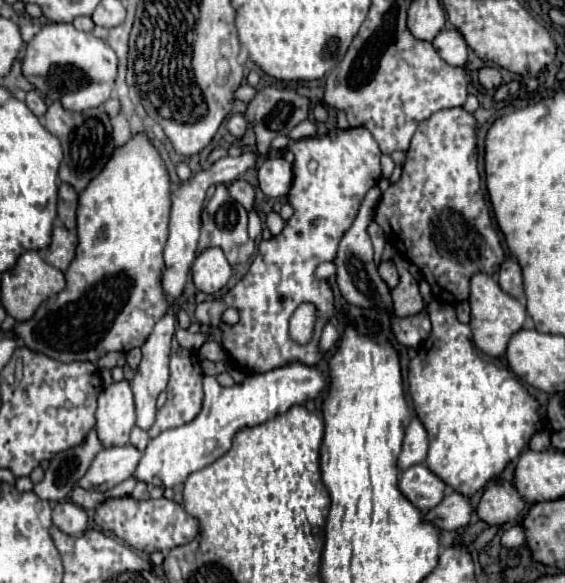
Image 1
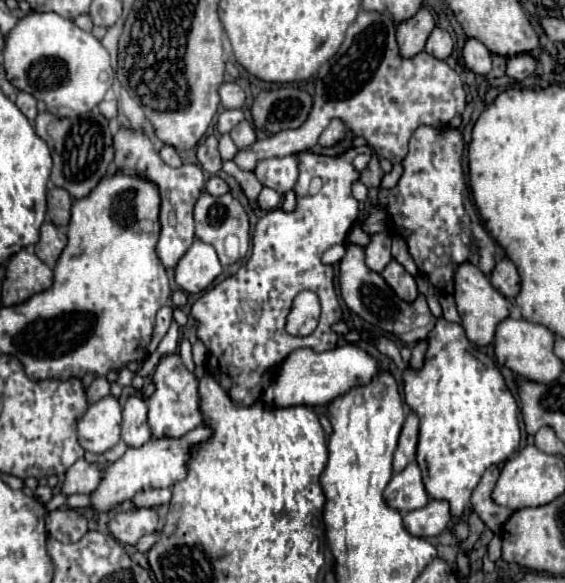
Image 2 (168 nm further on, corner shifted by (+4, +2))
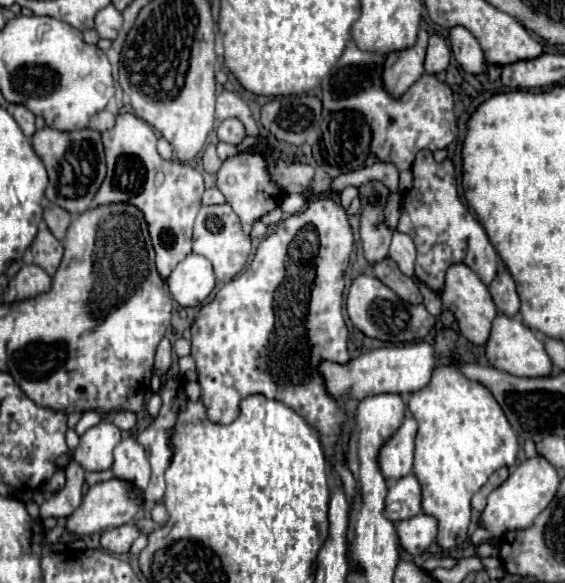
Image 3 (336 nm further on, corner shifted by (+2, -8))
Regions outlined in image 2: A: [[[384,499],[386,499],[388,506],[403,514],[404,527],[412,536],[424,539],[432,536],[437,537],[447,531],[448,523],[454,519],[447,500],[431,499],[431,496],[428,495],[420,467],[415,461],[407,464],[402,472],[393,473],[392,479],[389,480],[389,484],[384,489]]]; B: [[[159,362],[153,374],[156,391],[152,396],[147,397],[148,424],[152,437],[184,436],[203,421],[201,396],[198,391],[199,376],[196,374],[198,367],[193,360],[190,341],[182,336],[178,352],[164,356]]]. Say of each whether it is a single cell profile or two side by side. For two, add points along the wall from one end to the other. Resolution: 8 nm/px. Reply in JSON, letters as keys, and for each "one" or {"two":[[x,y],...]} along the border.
{"A":{"two":[[430,498],[422,507],[412,509],[403,515]]},"B":{"two":[[178,352],[181,362],[191,372],[195,373]]}}

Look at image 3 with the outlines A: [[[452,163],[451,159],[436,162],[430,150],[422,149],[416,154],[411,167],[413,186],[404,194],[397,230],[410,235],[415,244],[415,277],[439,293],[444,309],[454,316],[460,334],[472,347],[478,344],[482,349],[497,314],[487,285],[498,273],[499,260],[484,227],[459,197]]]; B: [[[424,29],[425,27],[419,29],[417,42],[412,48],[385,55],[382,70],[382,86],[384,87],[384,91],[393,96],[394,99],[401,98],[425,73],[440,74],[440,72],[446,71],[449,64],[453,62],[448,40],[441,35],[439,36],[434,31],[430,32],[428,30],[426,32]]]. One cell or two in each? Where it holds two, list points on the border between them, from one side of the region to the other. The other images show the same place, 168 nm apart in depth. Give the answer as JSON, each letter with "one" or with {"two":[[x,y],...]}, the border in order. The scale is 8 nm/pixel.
{"A":{"two":[[486,285],[464,262],[459,261],[453,263],[445,271],[440,293]]},"B":{"two":[[430,32],[424,56],[425,72]]}}

